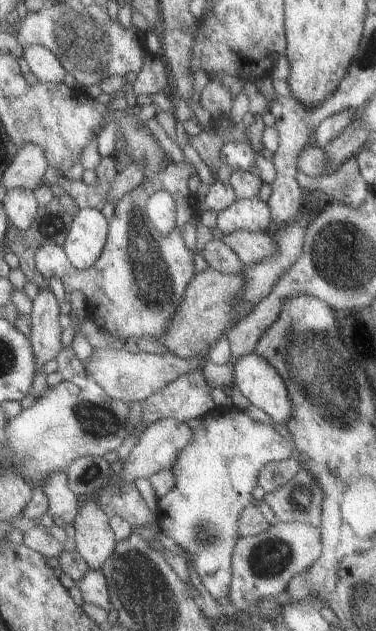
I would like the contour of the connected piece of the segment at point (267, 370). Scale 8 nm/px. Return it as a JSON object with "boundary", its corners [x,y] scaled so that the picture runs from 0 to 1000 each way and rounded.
{"boundary":[[[691,561],[644,564],[622,583],[625,609],[678,643],[758,672],[785,659],[785,643],[742,591]]]}

